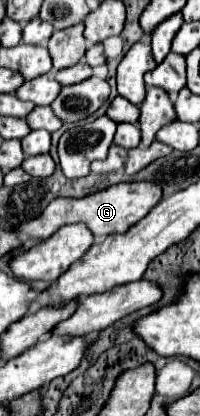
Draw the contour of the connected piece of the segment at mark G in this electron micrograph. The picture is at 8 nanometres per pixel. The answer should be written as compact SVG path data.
M121 182L115 186L109 186L107 190L95 192L85 198L55 198L39 218L29 220L17 228L17 234L25 232L29 238L49 238L53 236L61 226L83 222L91 228L95 236L109 236L109 234L123 234L131 226L135 226L141 218L147 216L147 212L159 204L163 196L163 190L155 182Z

